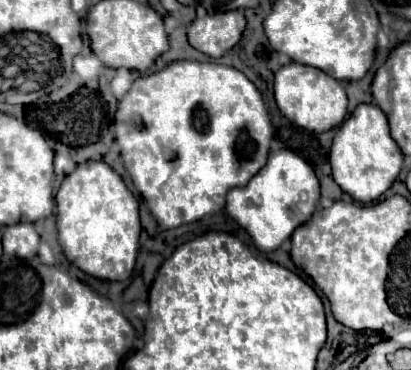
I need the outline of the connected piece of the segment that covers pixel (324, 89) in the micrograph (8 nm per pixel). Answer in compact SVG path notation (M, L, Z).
M288 63L280 67L274 77L274 97L276 97L278 109L284 113L284 117L290 123L312 133L330 131L336 125L340 125L346 117L348 99L346 99L346 91L342 83L332 79L324 71L308 67L308 65Z

